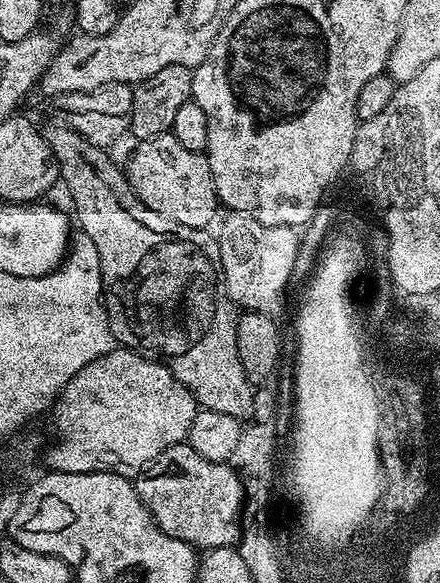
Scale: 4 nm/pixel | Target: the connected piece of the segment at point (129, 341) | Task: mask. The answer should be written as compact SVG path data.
M63 125L57 127L44 127L42 131L45 141L50 145L50 149L56 158L56 164L60 167L60 179L62 187L68 190L68 195L72 198L71 210L74 212L74 219L80 222L79 230L90 241L94 241L94 249L98 249L98 261L102 269L102 281L104 282L104 312L108 315L108 324L110 333L116 338L117 344L121 347L127 347L130 351L135 351L142 355L147 355L156 360L157 363L163 363L170 369L170 373L197 401L197 404L205 411L214 413L226 413L230 417L241 421L252 419L254 413L254 390L253 380L248 378L246 369L242 369L242 357L238 357L238 329L236 320L238 318L238 308L232 299L228 296L228 290L224 284L224 273L220 269L220 245L215 238L212 239L207 234L207 230L191 227L190 225L178 225L178 221L170 221L170 217L162 217L162 213L154 213L147 205L133 193L132 187L128 184L127 174L108 156L109 152L105 148L94 145L86 141L82 135L73 131L72 128Z

